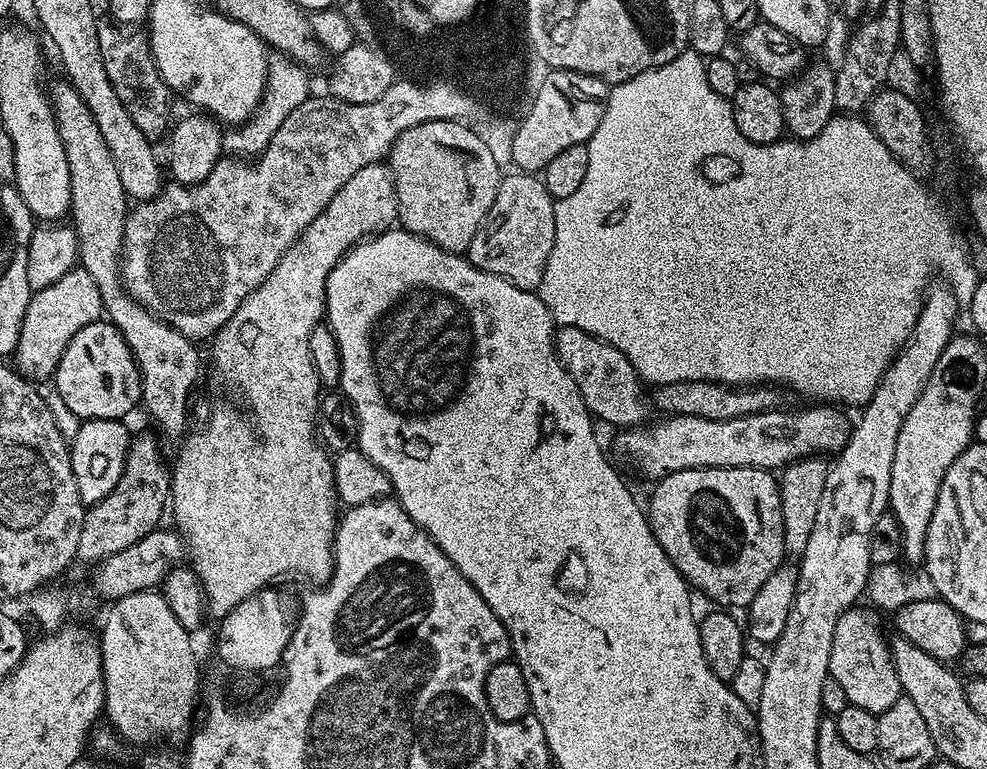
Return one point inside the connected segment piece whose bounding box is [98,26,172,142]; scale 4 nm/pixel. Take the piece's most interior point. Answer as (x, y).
(130, 66)

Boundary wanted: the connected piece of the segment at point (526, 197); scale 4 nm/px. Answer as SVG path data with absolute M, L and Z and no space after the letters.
M519 170L513 173L501 179L494 206L490 206L478 234L474 234L466 258L490 274L511 280L514 286L536 290L553 250L556 205L539 175Z

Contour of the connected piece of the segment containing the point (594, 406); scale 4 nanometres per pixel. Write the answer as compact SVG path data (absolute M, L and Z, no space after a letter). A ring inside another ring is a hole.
M561 327L556 333L556 353L570 378L574 378L582 402L586 402L597 421L617 424L615 427L623 430L643 425L649 419L650 404L644 401L645 385L622 350L586 334L581 328Z

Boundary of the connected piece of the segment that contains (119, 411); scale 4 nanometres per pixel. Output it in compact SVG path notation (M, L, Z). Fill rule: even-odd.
M101 318L96 323L78 330L74 338L66 346L62 358L56 367L54 390L62 396L66 405L80 417L86 420L124 420L132 407L141 403L140 371L130 354L130 346L122 338L120 331L107 319Z

